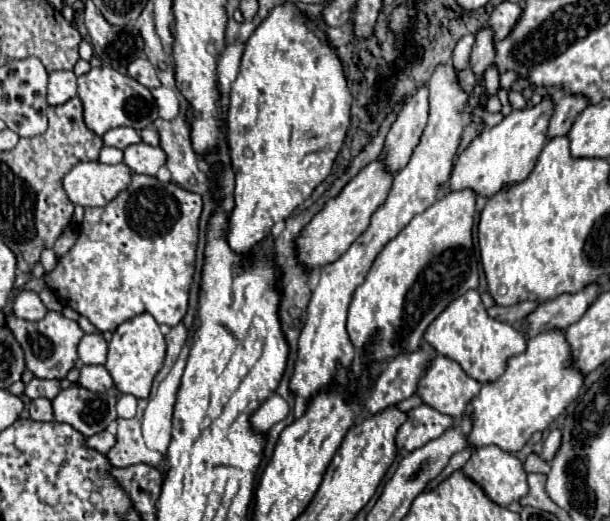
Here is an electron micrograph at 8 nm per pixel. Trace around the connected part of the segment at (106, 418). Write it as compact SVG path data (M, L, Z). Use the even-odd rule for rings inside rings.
M71 386L61 390L53 400L53 414L57 422L69 424L89 438L97 432L103 432L113 420L117 420L115 402L115 392L95 394L83 386Z

